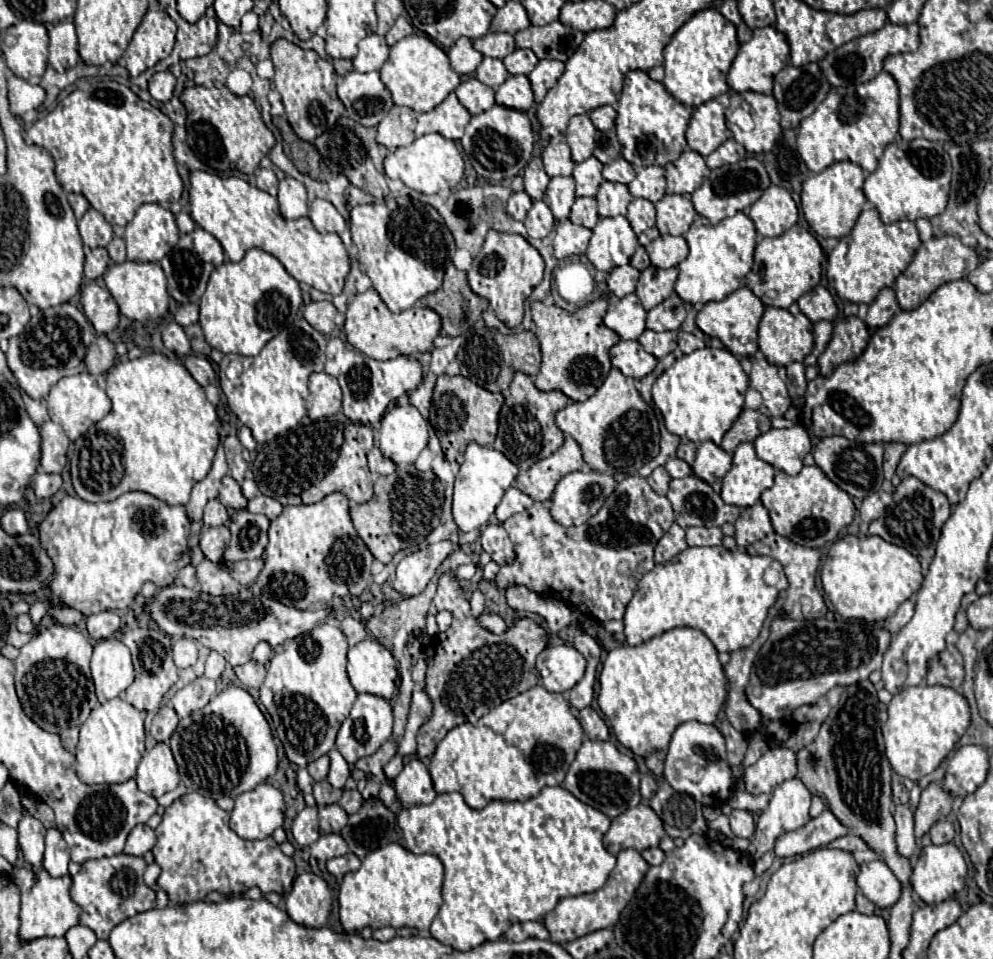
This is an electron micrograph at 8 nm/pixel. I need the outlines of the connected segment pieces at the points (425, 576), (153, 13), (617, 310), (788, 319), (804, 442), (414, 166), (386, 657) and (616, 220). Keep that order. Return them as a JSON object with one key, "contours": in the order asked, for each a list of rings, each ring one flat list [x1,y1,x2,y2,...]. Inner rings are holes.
{"contours":[[[444,540,438,544,428,544,426,548,404,556,396,568,394,588,404,596,420,594,434,576,436,568,458,548,458,544]],[[148,10,124,52,124,64,130,76,136,78,146,68,152,68,158,60,170,56,174,36,174,20,164,10]],[[636,294,624,296,612,310,606,312,604,324,612,328,622,340,638,340,646,330,646,310]],[[766,308,760,320,758,348,770,364,802,362,814,348,812,324,802,313,793,315,784,308]],[[802,426,782,430,772,428,754,440,754,448,760,460,772,464,776,470,796,476,802,470,804,456,812,450,812,442]],[[414,126,414,142,410,146,396,148,390,156,386,156,384,172,388,178,398,178,416,192,436,194,440,190,454,188,462,180,464,160,454,140,448,140,440,134,426,134,420,138,416,136,416,126]],[[362,640,348,650,348,676,356,692,390,700,396,692,396,660,376,640]],[[623,215,600,218,592,232,586,256,598,270,610,272,616,266,628,264,638,248,638,238]]]}

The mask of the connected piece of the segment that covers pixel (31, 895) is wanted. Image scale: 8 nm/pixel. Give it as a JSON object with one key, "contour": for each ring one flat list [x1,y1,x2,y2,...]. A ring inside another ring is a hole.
{"contour":[[22,866,22,868,12,870,12,878,22,892,20,936,24,940,42,938,42,936,64,936,68,928,78,924,82,910,70,896,72,878,68,874,60,878,52,878,44,868,34,870,32,866]]}

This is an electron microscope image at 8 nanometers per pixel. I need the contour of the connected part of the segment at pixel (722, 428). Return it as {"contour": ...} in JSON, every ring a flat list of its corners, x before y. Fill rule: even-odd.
{"contour":[[706,346,676,360,676,364,656,380,652,396,664,416,668,432,682,438,686,436,692,442,712,440,720,444,722,436,744,408,746,390,748,376,736,356,724,348,712,350,712,347]]}

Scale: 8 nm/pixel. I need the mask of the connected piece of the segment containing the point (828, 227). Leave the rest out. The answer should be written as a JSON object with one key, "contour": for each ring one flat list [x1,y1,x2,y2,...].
{"contour":[[836,162,820,174,812,174,802,184,802,210,810,228,822,238,842,238,856,224,866,196,862,192,864,170,854,162]]}

